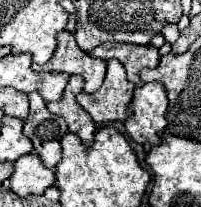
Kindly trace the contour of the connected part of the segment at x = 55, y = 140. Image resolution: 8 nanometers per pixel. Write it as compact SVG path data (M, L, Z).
M29 94L29 116L25 118L23 132L35 146L35 152L41 156L43 166L55 168L61 160L61 144L59 140L67 134L67 124L63 118L51 114L45 108L45 100L37 94Z

